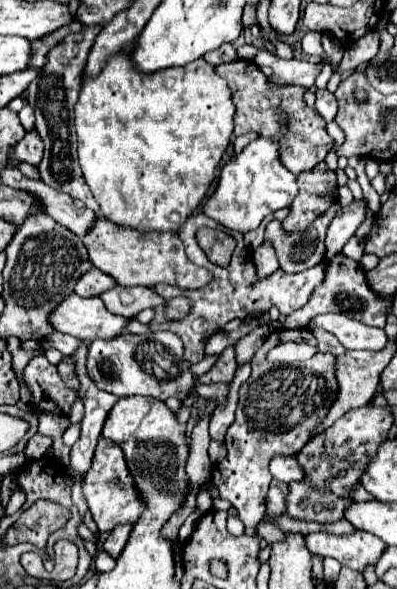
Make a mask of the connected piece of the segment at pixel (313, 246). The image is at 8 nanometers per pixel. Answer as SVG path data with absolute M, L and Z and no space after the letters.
M333 204L327 214L319 216L307 230L287 234L281 228L279 220L269 222L265 238L273 242L281 270L285 272L301 272L311 266L317 266L325 258L325 230L329 228L331 220L339 212L341 204Z

